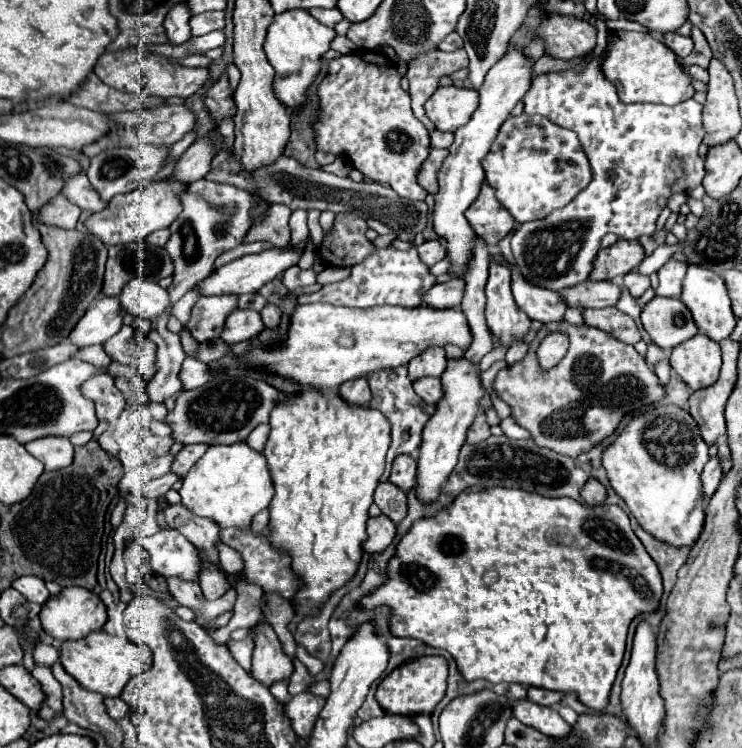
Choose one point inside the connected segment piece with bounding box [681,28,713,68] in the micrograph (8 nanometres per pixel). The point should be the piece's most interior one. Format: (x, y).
(701, 54)

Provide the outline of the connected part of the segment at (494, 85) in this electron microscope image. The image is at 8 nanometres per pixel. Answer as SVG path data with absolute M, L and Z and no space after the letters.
M517 44L507 46L505 56L489 70L483 86L479 88L479 108L473 112L471 120L463 128L455 130L455 142L449 148L449 156L443 162L443 168L439 170L439 192L435 194L433 228L441 238L447 240L447 256L453 262L451 272L457 276L463 276L463 270L467 268L465 258L467 260L471 258L475 232L471 230L465 218L465 210L477 198L481 184L485 180L481 160L487 156L491 144L495 142L495 136L503 120L509 118L509 112L515 108L515 104L523 100L523 96L529 92L533 80L533 66L535 60L525 54L523 46Z

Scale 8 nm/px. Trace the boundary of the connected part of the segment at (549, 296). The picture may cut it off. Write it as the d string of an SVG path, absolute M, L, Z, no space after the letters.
M509 266L513 272L513 296L517 306L531 318L531 320L539 320L543 324L549 322L563 322L567 304L565 300L561 300L561 296L557 292L539 288L539 286L531 286L527 280L523 280L523 276Z

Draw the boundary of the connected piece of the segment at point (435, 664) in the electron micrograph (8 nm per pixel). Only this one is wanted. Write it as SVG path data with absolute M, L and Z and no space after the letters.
M421 656L409 660L395 668L389 676L385 676L375 692L377 702L389 714L403 714L403 716L417 716L417 714L431 714L435 706L443 700L447 690L447 660L443 656Z

